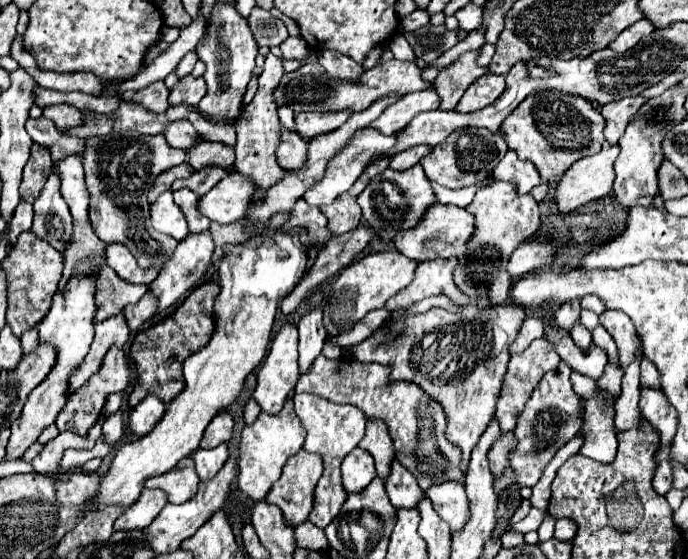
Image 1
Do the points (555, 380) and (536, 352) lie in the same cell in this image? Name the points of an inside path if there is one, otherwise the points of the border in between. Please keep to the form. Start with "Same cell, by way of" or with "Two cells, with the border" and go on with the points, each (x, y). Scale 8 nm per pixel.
Two cells, with the border (512, 432), (516, 427), (517, 417), (523, 412), (525, 403), (531, 397), (533, 389), (539, 384), (543, 375), (555, 370), (560, 365), (560, 362)

